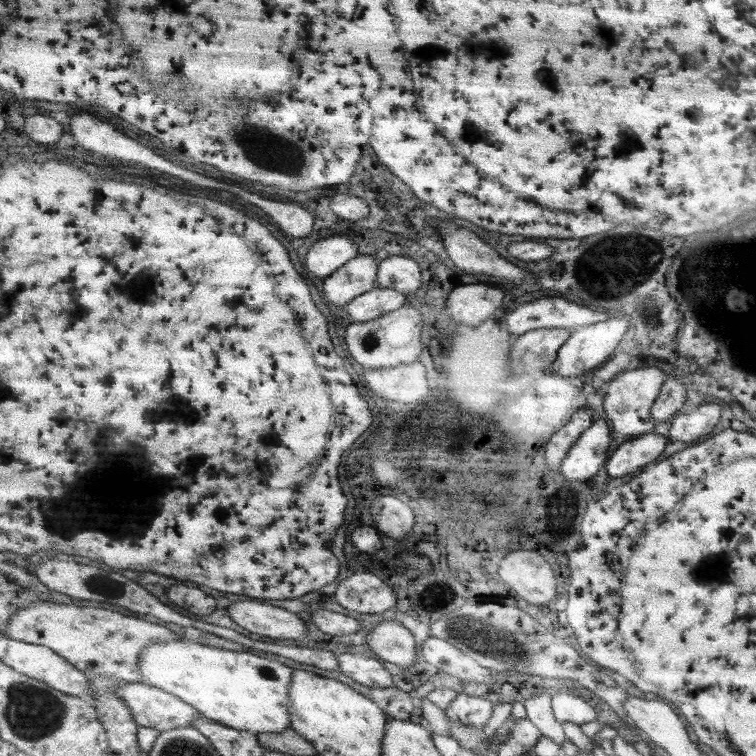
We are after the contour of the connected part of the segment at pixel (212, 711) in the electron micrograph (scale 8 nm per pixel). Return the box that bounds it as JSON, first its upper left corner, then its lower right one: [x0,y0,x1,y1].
[140,640,294,735]

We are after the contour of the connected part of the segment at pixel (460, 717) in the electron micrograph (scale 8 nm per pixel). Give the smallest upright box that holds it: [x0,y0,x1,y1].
[445,694,495,726]

